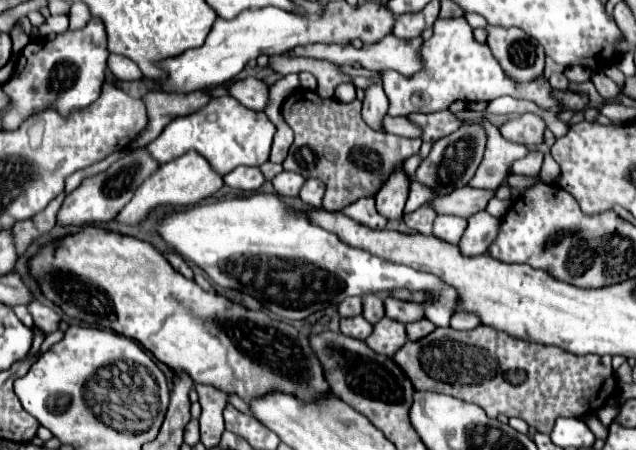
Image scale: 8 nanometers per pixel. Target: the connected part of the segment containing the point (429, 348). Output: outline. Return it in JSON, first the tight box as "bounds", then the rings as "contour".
{"bounds":[394,325,616,433],"contour":[[[478,325],[472,331],[446,327],[418,341],[408,339],[394,353],[394,361],[404,369],[416,391],[432,391],[476,403],[488,417],[520,417],[540,433],[550,433],[558,417],[596,413],[616,391],[610,355],[572,355],[560,347],[518,339],[486,325]]]}

